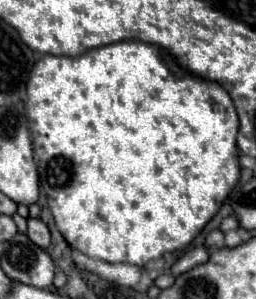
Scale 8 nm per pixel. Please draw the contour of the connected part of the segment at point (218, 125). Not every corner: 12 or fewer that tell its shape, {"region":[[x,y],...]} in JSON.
{"region":[[154,44],[40,58],[66,242],[146,266],[240,178],[238,116]]}

